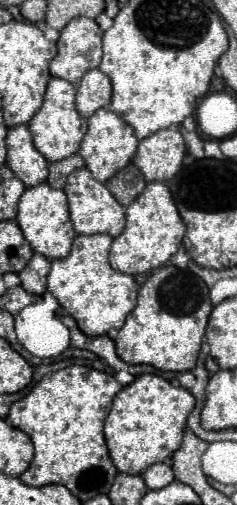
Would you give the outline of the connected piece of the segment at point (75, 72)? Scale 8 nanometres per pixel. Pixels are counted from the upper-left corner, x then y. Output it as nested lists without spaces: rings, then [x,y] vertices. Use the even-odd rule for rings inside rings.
[[[78,16],[66,24],[58,38],[58,54],[50,62],[50,74],[78,84],[80,78],[102,60],[102,30],[96,20]]]

